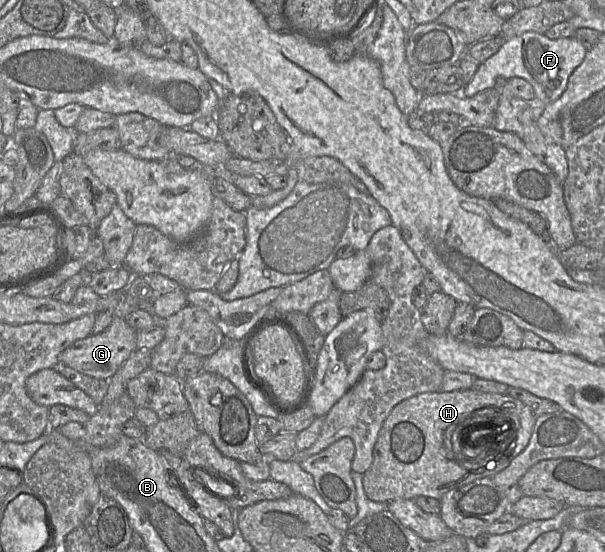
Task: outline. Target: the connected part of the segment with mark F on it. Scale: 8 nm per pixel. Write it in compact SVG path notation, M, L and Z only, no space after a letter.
M526 32L504 41L498 52L481 63L473 79L458 92L460 92L463 97L472 97L481 91L501 87L505 81L513 77L519 77L528 81L534 88L537 102L531 104L534 106L543 106L544 108L545 105L556 101L563 94L571 73L583 62L586 53L587 50L584 45L575 37L552 40L541 33Z

